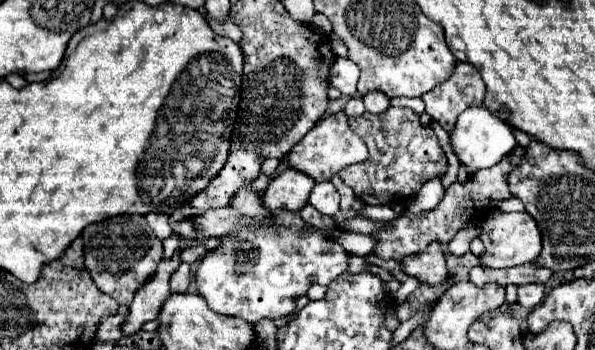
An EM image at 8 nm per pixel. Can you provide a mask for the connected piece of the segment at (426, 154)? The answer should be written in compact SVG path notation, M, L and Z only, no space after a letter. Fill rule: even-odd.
M390 107L380 115L366 111L360 117L350 117L350 127L364 139L370 155L364 163L342 169L340 179L366 205L388 203L392 197L416 195L426 181L442 177L448 169L448 159L436 139L436 133L432 127L422 127L420 117L408 107Z

